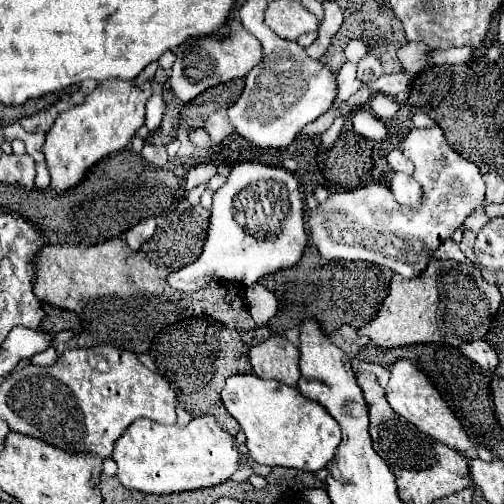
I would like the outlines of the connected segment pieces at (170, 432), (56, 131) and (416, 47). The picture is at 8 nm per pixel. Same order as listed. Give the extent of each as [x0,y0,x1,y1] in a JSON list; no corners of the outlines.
[[112,415,238,495],[44,79,152,191],[398,43,428,75]]

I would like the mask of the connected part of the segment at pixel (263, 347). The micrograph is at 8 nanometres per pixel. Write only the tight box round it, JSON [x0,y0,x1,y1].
[248,337,300,387]

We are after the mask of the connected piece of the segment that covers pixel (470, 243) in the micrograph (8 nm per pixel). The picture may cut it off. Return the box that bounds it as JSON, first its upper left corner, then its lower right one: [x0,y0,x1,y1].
[459,231,476,265]

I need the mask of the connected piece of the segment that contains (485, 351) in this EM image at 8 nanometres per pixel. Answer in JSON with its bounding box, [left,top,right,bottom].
[460,341,498,371]

